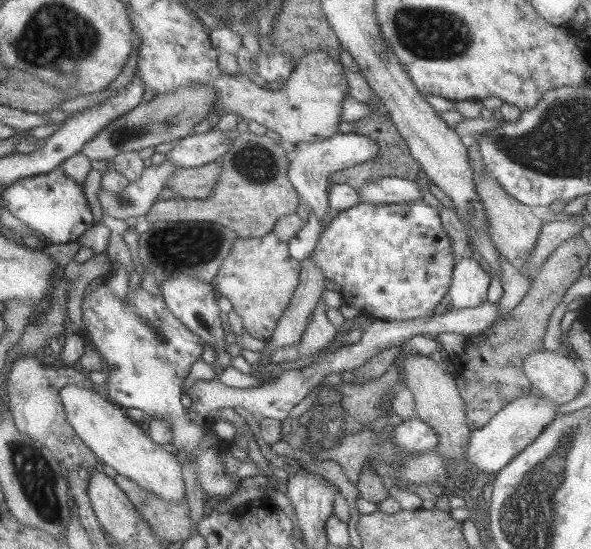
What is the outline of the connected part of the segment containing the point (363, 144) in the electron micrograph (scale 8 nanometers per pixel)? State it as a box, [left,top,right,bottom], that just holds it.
[288,132,378,229]

